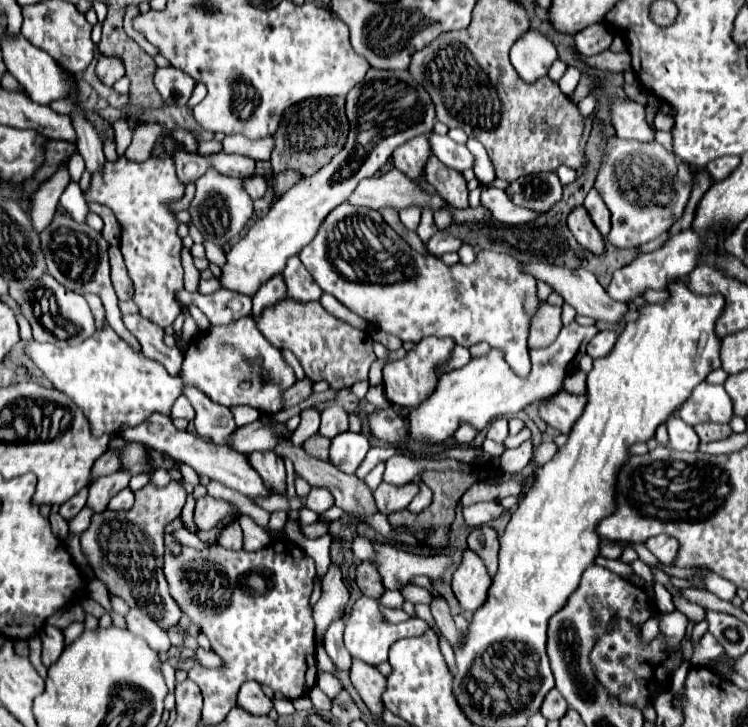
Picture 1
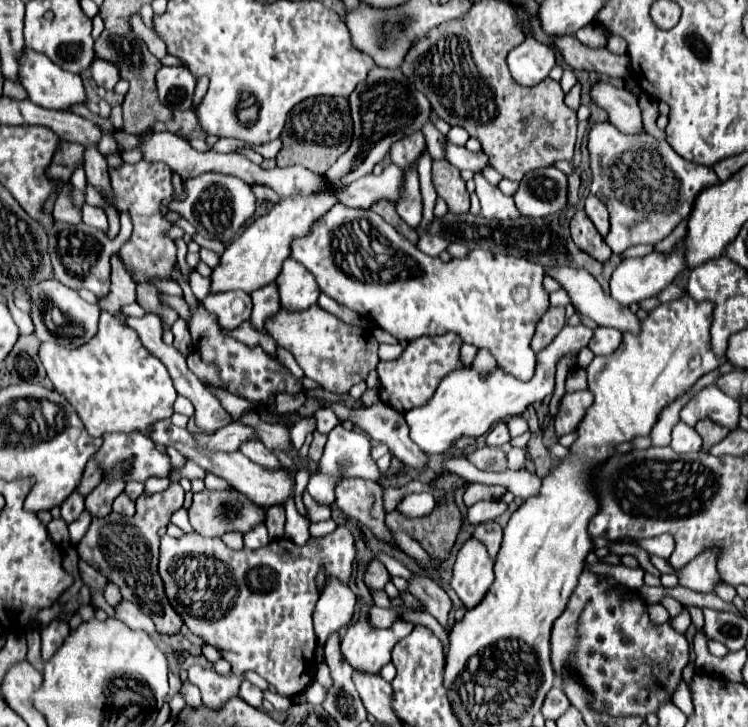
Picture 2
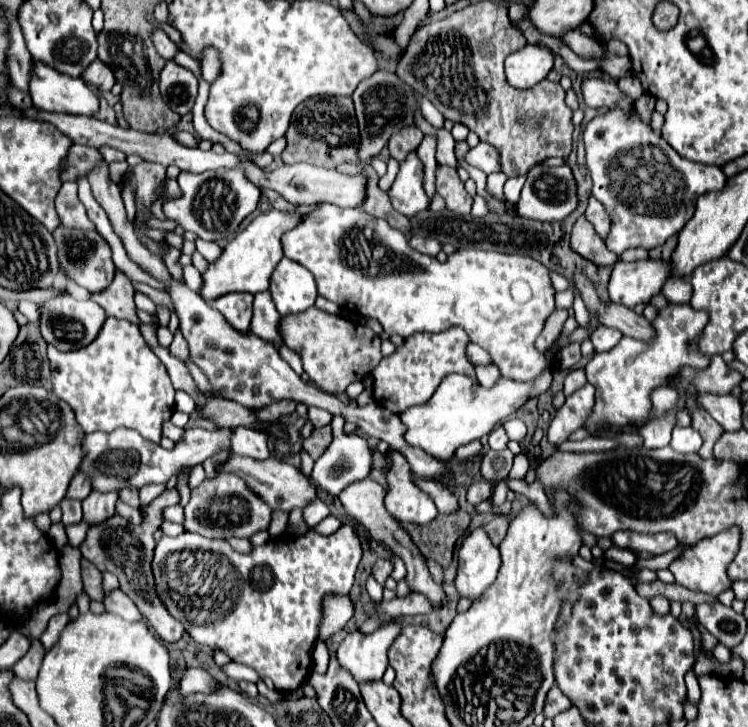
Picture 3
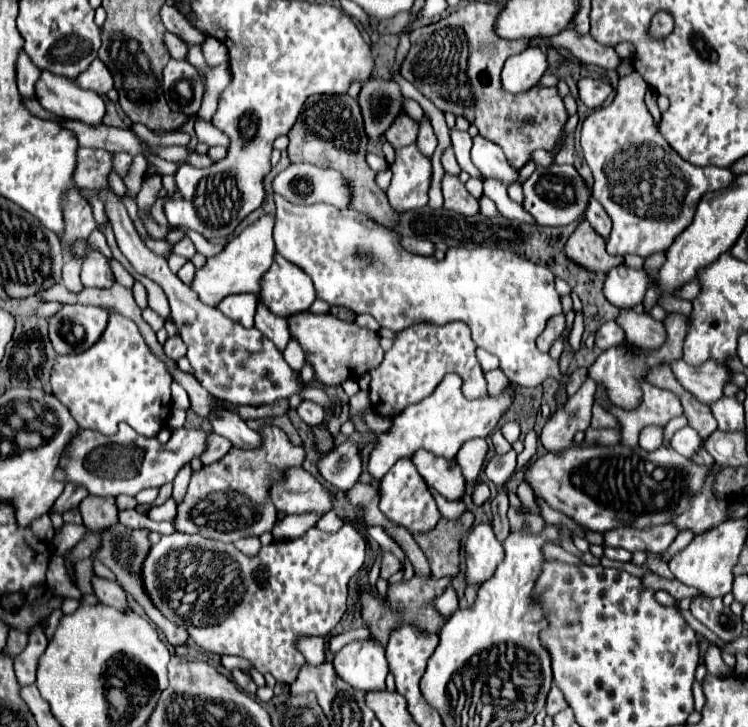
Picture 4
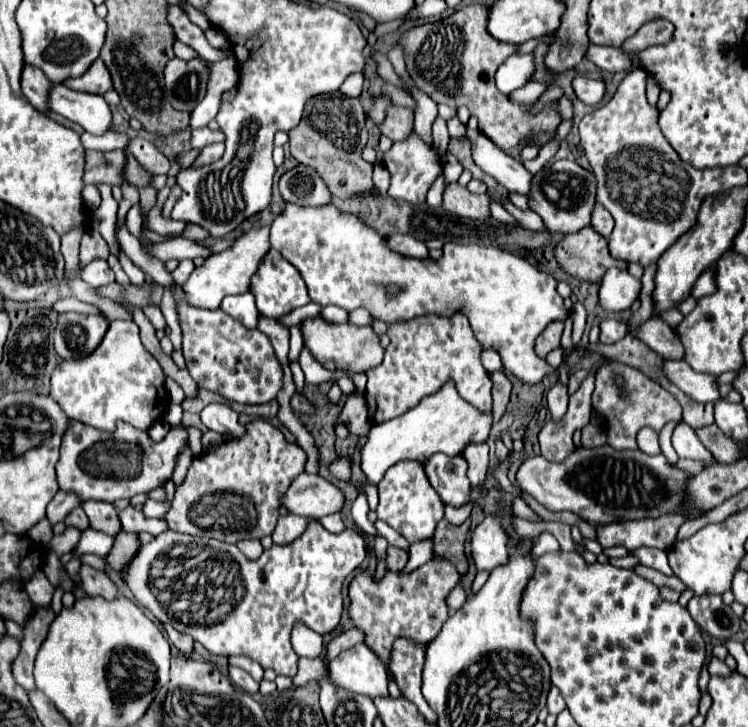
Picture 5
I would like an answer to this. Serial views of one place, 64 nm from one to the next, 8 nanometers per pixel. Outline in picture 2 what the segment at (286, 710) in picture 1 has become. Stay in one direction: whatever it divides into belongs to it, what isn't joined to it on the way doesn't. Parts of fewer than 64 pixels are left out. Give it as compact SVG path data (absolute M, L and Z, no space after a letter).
M264 690L264 698L270 700L270 702L274 704L275 710L278 711L284 711L284 708L289 708L292 705L291 699L284 698L284 696L278 696L278 694L268 692L268 690Z

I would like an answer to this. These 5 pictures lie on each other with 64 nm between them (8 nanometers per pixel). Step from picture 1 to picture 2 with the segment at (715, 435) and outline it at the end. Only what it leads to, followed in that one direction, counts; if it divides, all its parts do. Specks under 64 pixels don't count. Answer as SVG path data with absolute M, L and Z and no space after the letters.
M710 418L698 420L694 428L696 428L696 432L702 436L702 440L704 440L702 452L710 452L710 448L712 448L714 444L718 444L718 442L728 434L728 428L716 424L716 422L710 420Z

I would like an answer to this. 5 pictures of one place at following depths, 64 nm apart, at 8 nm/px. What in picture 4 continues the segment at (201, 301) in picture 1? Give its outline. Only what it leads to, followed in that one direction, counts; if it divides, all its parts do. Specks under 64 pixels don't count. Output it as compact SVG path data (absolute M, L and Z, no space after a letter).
M256 294L228 296L218 304L218 310L222 310L228 318L240 322L244 328L252 328L256 314Z

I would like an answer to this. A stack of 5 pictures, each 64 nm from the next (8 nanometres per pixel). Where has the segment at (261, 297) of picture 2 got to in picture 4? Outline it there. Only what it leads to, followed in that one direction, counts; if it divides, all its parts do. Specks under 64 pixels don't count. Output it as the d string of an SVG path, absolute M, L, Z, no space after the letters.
M258 304L258 312L256 312L256 320L254 320L254 328L258 328L268 340L274 342L274 346L284 352L288 340L290 340L290 330L288 330L288 322L280 316L274 316L272 312L268 312L264 308L264 304Z

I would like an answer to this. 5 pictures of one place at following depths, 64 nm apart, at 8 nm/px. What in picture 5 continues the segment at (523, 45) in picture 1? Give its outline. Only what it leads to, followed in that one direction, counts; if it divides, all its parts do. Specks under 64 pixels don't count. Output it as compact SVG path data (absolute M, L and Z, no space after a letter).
M530 54L510 56L496 70L496 88L502 94L510 94L512 90L524 86L532 76L532 72L534 72L534 64Z

